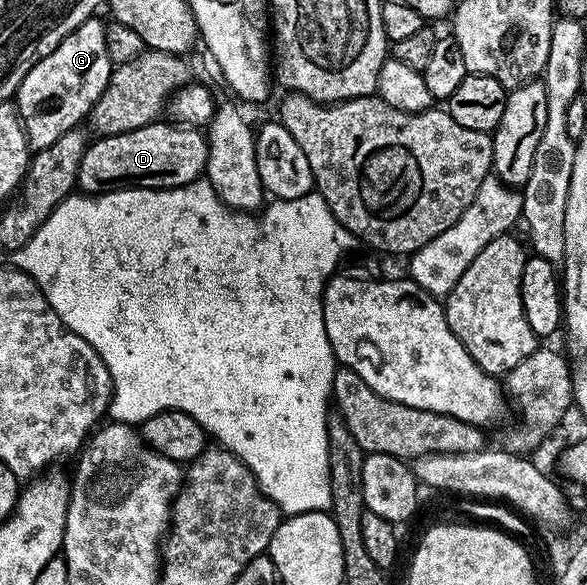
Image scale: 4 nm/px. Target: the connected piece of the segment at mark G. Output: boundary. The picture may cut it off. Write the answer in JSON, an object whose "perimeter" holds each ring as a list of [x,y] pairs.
{"perimeter":[[[98,17],[84,20],[71,35],[64,37],[64,41],[55,43],[54,50],[27,73],[21,94],[46,95],[46,143],[56,141],[75,126],[74,118],[82,107],[78,95],[97,97],[108,85],[112,64],[106,48],[106,28],[107,24],[101,23]]]}

